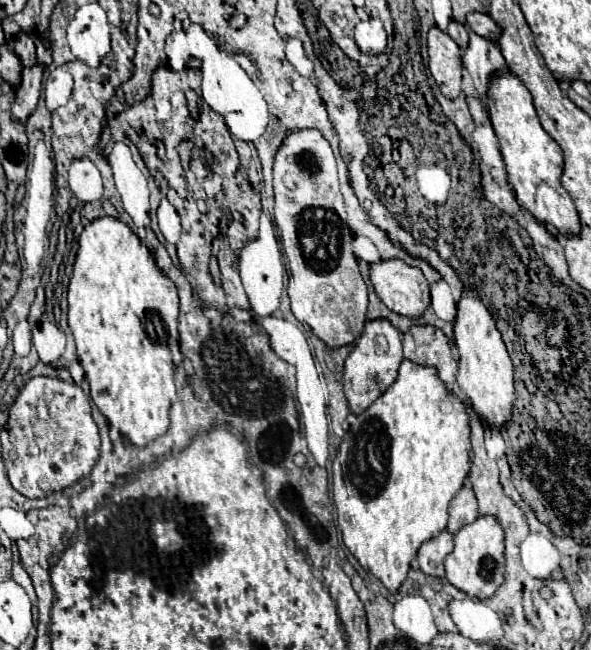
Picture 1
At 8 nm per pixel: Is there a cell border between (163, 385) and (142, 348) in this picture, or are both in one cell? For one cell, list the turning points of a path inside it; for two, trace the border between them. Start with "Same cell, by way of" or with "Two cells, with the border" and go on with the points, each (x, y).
Same cell, by way of (150, 369)

